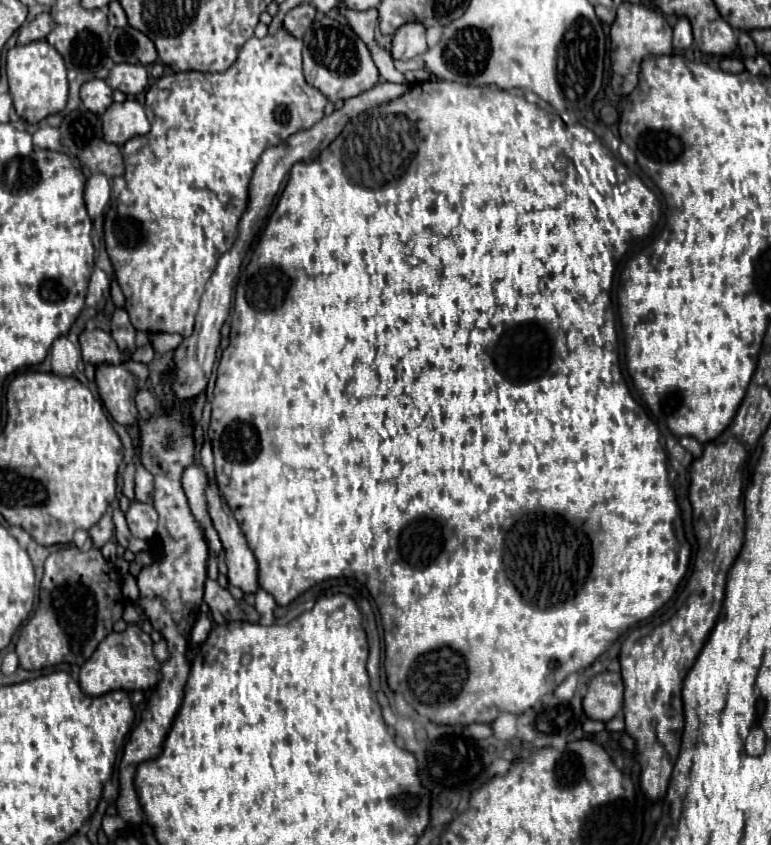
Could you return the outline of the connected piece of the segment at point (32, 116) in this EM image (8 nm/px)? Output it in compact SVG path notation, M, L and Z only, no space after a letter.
M46 40L30 42L26 46L14 46L6 56L6 76L10 82L10 94L16 114L30 124L38 124L50 114L58 114L66 108L68 78L62 56Z

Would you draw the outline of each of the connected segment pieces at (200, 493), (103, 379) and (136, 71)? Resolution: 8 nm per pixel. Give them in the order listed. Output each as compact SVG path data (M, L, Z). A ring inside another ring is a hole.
M190 464L186 468L186 472L182 474L182 488L186 492L186 498L190 502L192 514L198 518L198 522L202 524L206 538L210 542L210 550L212 554L220 554L222 552L222 544L218 540L218 534L210 522L210 516L206 512L206 498L204 498L204 488L206 488L206 472L200 464Z
M122 362L118 366L96 366L96 384L100 398L110 416L122 426L134 426L138 422L138 410L134 396L140 390L138 384L146 384L148 366L142 362Z
M116 64L110 70L110 76L106 82L114 90L120 90L128 96L136 96L144 92L148 86L148 72L142 64Z

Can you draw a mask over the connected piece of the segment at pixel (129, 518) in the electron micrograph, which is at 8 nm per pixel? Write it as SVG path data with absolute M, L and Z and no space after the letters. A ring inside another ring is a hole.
M132 502L130 510L126 512L126 522L130 528L130 534L136 538L150 540L156 536L156 522L158 522L158 512L152 504L142 504L142 502Z

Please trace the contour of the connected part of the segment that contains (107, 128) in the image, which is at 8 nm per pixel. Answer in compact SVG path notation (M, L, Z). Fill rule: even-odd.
M126 100L122 104L112 102L110 108L102 114L102 132L104 140L122 146L126 140L146 134L150 122L144 108L136 100Z

